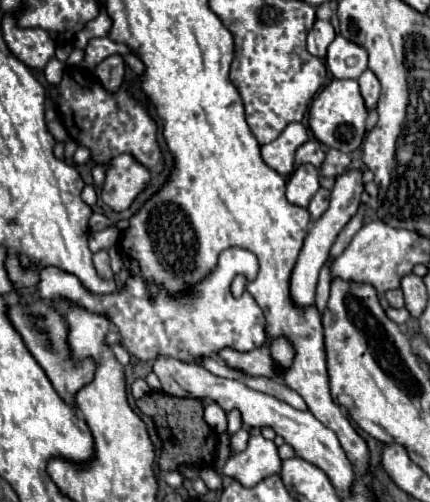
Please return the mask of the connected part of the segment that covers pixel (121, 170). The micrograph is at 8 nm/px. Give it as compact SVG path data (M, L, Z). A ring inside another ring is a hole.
M120 154L118 158L112 158L106 168L106 178L100 188L102 202L116 212L126 210L148 180L150 174L140 162L134 162L130 154Z

